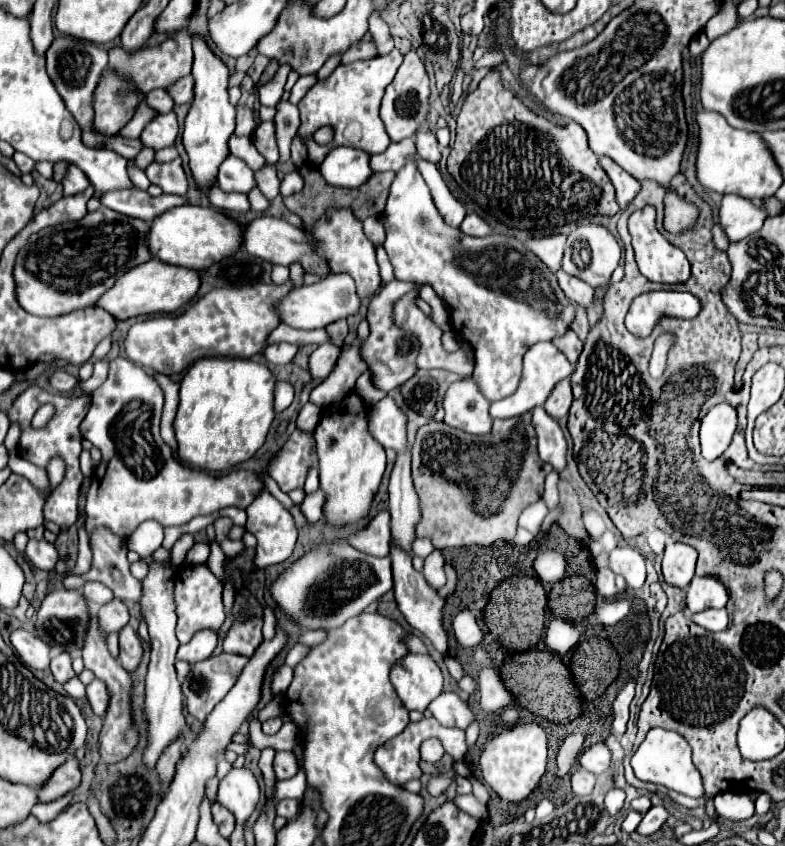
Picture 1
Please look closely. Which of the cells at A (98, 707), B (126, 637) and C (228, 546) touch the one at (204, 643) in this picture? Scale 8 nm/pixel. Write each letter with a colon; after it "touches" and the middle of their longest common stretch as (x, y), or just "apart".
A: apart
B: apart
C: apart

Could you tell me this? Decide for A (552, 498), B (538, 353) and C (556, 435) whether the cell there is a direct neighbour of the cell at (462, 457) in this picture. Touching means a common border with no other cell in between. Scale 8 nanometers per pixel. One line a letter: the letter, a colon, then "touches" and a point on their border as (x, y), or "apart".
A: touches (543, 483)
B: touches (511, 417)
C: touches (537, 443)

